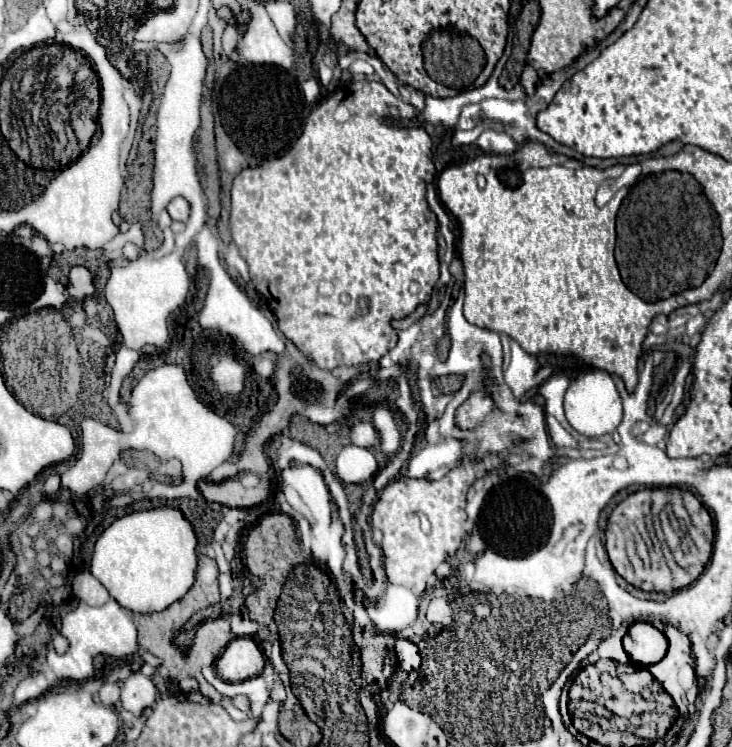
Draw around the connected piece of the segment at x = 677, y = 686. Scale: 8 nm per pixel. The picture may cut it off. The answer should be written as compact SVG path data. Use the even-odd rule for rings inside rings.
M655 622L654 626L667 635L669 649L659 663L649 665L649 671L661 683L661 687L673 697L679 711L677 723L683 723L689 715L687 705L695 701L699 691L697 673L695 673L695 657L691 655L691 641L685 633L681 633L673 625L667 625L665 631L662 622Z

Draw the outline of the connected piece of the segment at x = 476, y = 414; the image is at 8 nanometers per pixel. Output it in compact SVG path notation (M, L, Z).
M485 391L473 393L459 409L457 409L457 425L463 429L473 429L483 417L493 409L493 401Z

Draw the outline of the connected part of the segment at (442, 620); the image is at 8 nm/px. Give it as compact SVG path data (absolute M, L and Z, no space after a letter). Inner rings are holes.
M437 597L427 605L427 619L431 623L439 623L439 625L449 625L451 619L451 607L447 603L447 599Z

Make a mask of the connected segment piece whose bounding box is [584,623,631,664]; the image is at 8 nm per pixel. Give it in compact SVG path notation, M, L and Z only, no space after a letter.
M629 623L622 625L617 630L617 633L613 633L611 637L607 637L599 645L599 649L595 651L595 655L592 653L584 660L591 660L591 664L596 663L597 659L613 659L613 661L619 661L619 663L627 663L627 653L623 649L622 638L630 625Z

